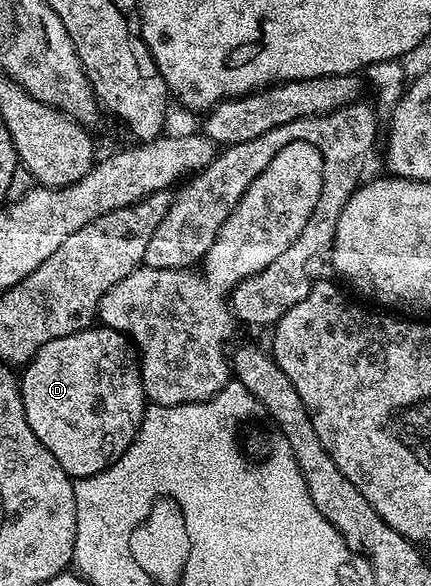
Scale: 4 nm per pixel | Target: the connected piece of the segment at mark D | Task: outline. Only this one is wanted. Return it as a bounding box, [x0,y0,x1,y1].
[19,325,149,480]

